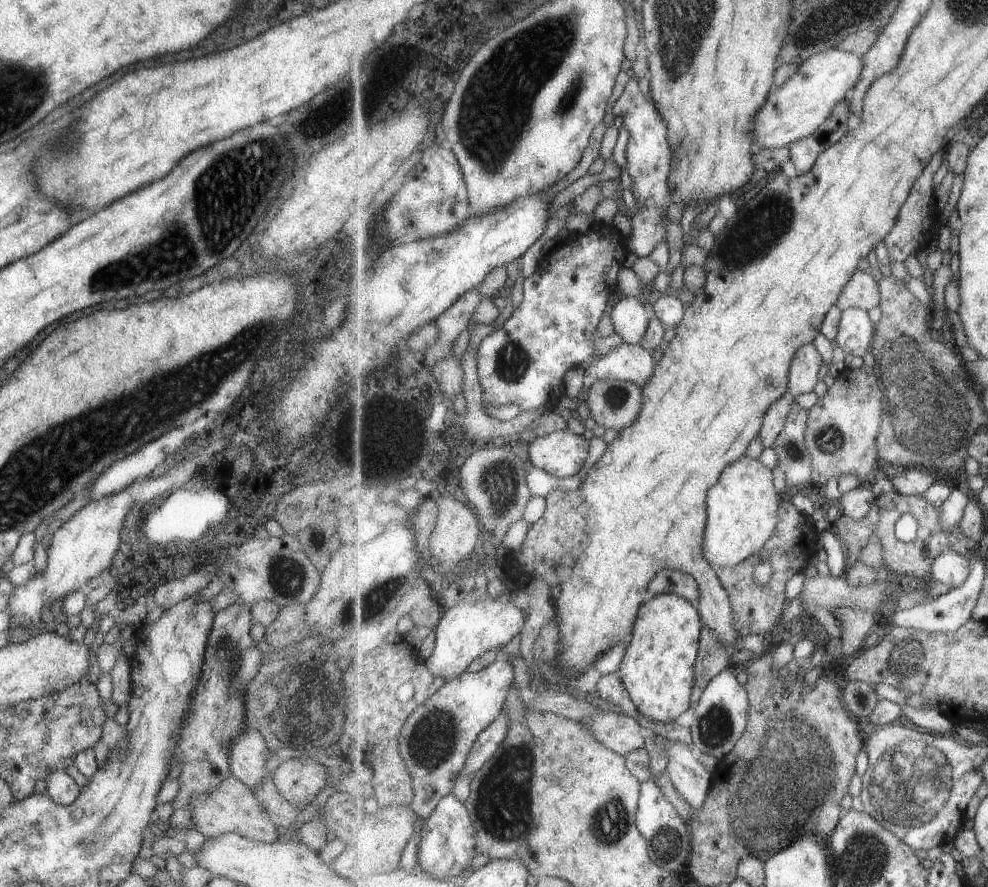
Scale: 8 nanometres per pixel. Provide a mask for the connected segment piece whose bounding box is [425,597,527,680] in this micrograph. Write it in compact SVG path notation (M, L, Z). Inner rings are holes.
M468 597L445 611L443 618L435 626L433 652L425 664L434 675L447 680L454 679L467 671L476 658L500 649L511 638L515 638L523 630L525 620L527 614L508 601L503 603L491 597L475 600Z

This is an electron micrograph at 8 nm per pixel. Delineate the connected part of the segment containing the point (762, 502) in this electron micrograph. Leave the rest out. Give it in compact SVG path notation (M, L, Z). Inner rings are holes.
M743 455L721 476L721 484L709 492L711 506L705 529L704 557L716 568L734 567L759 552L776 534L780 504L785 494L777 493L773 470L761 460Z

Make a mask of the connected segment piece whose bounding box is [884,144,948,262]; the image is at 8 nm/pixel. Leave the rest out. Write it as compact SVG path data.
M945 144L945 152L937 152L937 156L933 156L933 164L929 164L929 168L923 172L921 180L917 179L913 192L909 196L909 200L905 202L905 208L901 208L901 214L898 216L897 224L893 230L886 236L884 242L887 246L889 260L903 261L907 260L911 254L915 254L920 249L927 247L932 238L939 234L945 224L941 222L941 212L937 209L935 195L933 195L933 176L935 172L941 168L943 159L947 153L948 146Z

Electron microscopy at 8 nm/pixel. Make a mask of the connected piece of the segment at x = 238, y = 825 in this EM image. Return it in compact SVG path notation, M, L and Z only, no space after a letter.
M227 775L208 793L191 795L186 804L193 830L204 838L221 833L235 833L246 839L270 843L277 838L276 826L269 820L267 813L258 805L252 792L233 775Z

